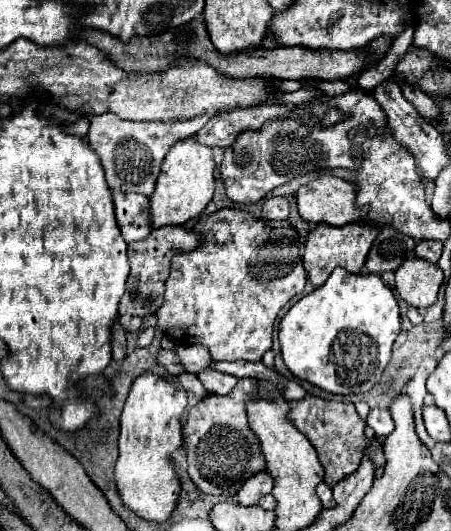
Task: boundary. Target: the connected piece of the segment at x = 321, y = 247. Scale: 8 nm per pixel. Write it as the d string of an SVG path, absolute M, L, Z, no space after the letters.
M319 223L315 225L309 235L307 235L307 241L305 241L305 255L303 255L303 263L305 263L305 271L307 271L307 277L311 281L313 287L321 287L331 271L335 267L343 267L347 269L349 273L361 273L363 265L365 265L365 259L367 259L367 253L377 237L377 229L373 229L369 223L349 223L349 225L343 225L343 227L331 227L327 223Z

